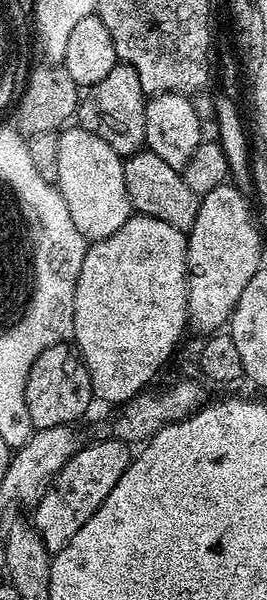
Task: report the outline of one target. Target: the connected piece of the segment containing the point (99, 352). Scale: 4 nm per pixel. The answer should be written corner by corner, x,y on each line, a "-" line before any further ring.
131,214
128,221
124,221
124,225
120,225
120,229
116,229
116,233
112,233
112,237
104,237
103,239
95,239
89,244
84,253
84,265
80,265
80,277
76,281
76,297
74,298
74,337
73,342
76,344
78,352
82,354
84,365
88,369
88,377
90,384
94,390
94,399
102,403
114,403
113,405
121,405
127,403
130,399
134,399
137,395
142,394
151,386
150,383
158,375
158,370
165,365
170,359
170,354
174,351
174,346
182,339
182,330
185,332
188,327
188,316
186,314
186,235
180,229
176,229
172,225
168,225
168,221
160,221
156,217
148,217
147,215

